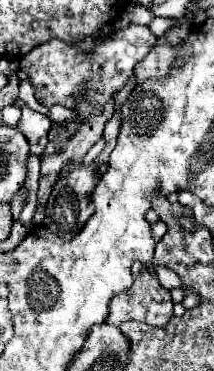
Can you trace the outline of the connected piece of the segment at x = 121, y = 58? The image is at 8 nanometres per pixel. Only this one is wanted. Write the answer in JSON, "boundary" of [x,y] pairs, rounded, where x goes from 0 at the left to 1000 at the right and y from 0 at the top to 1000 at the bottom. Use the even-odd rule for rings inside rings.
{"boundary":[[[607,62],[589,78],[533,84],[514,100],[467,111],[439,127],[439,143],[421,148],[374,143],[346,121],[318,121],[280,105],[234,105],[159,127],[140,143],[121,143],[93,159],[93,186],[131,197],[178,278],[215,288],[252,278],[336,288],[327,256],[355,256],[374,245],[393,245],[421,272],[449,272],[449,283],[486,283],[486,272],[505,272],[505,251],[542,251],[589,224],[589,213],[617,202],[626,175],[654,170],[720,121],[729,121],[729,94],[701,84],[701,73]],[[402,213],[421,218],[411,235],[393,229]]]}

